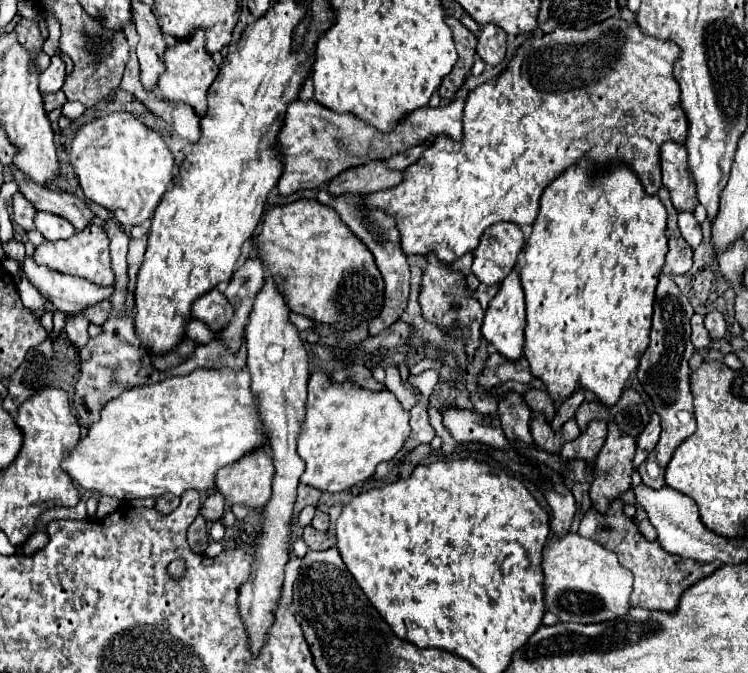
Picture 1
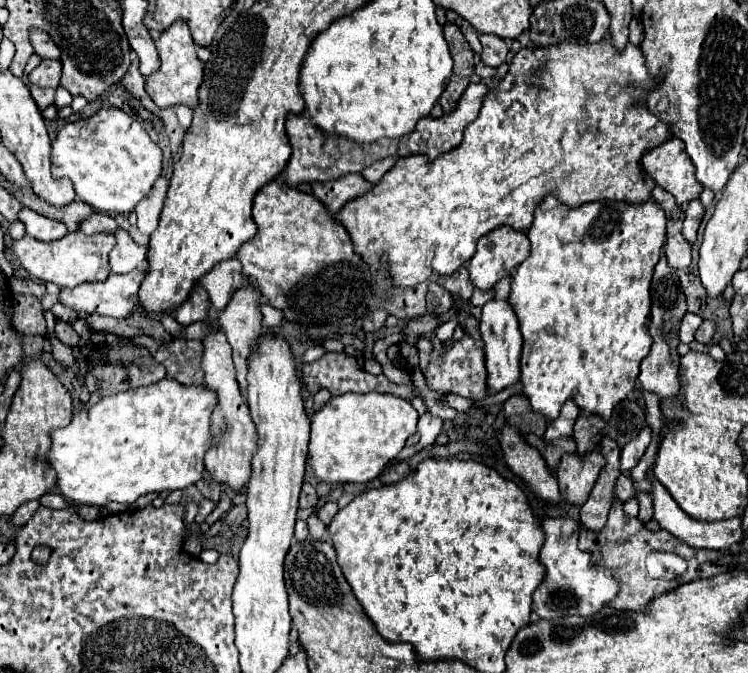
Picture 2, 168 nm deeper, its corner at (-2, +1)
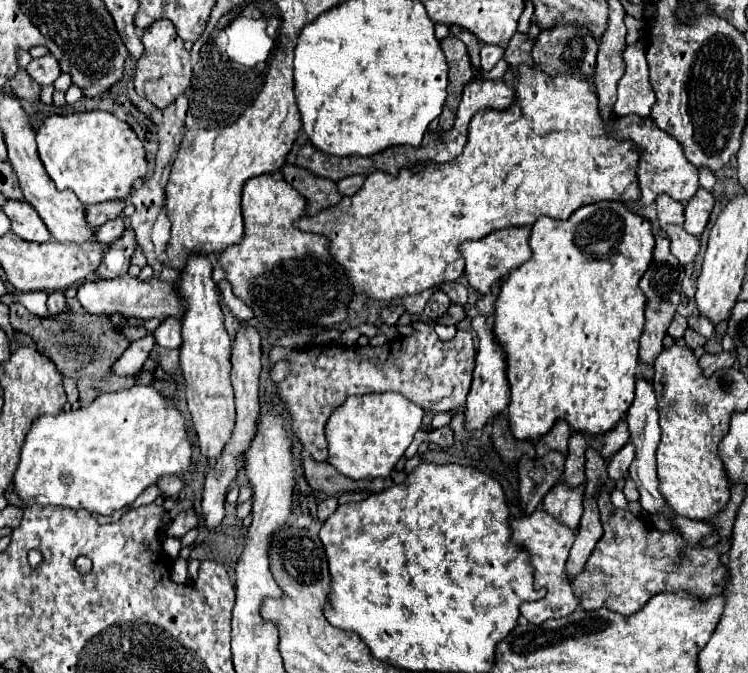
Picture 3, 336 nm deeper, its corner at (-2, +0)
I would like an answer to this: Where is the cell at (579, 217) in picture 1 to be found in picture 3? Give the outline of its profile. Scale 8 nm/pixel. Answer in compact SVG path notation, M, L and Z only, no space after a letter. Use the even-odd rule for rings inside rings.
M595 202L581 206L577 212L571 214L569 220L555 220L555 218L539 218L533 228L531 228L531 238L529 246L533 256L521 264L517 270L513 270L507 280L501 286L501 292L495 300L495 320L493 320L493 330L483 316L475 316L471 320L473 330L479 336L479 352L475 358L475 370L473 370L473 384L467 394L467 410L465 410L465 430L481 430L491 418L499 416L507 404L509 404L509 394L511 394L511 404L509 404L509 426L511 434L517 440L537 440L545 436L557 420L563 420L569 424L573 432L587 432L587 434L605 434L617 426L617 422L627 414L633 396L635 396L635 374L637 374L637 360L639 360L639 338L643 332L643 308L645 308L645 296L639 288L639 280L645 274L645 270L651 264L653 258L653 248L655 248L655 236L651 230L651 222L645 220L643 216L637 216L629 212L621 202Z

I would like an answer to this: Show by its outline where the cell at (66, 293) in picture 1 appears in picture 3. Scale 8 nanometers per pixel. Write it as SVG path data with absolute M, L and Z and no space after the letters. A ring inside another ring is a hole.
M119 276L113 280L87 280L79 286L77 298L81 306L89 314L121 314L121 316L137 316L141 320L149 318L167 318L175 316L181 318L183 314L183 302L177 298L173 282L161 282L157 278L151 278L147 282L141 282L137 276Z

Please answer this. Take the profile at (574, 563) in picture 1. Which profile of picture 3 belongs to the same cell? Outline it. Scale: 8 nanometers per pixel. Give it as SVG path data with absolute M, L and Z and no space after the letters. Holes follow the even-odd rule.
M541 510L533 512L531 516L525 516L525 518L515 518L515 520L511 520L509 526L511 526L511 542L515 546L527 550L527 554L531 558L535 584L543 584L547 590L545 598L541 598L537 602L521 604L521 616L527 618L531 624L541 624L549 618L563 618L563 616L569 616L571 612L575 612L579 608L579 598L573 594L571 582L567 580L567 574L565 574L569 551L575 540L575 532Z

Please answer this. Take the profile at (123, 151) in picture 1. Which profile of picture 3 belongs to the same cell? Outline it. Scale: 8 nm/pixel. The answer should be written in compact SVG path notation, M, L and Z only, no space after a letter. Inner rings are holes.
M103 110L49 114L35 130L35 140L39 158L55 186L59 190L73 190L87 206L127 198L133 180L147 172L143 142L137 140L127 122L121 122Z

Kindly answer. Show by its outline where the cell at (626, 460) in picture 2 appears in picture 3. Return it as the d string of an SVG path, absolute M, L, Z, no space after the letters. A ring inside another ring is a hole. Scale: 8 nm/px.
M629 442L629 444L625 444L625 448L621 448L621 450L613 456L613 460L609 460L609 466L607 466L609 478L611 478L611 480L623 478L623 476L627 474L627 470L629 470L631 462L633 462L633 456L635 456L635 448L633 448L633 444Z

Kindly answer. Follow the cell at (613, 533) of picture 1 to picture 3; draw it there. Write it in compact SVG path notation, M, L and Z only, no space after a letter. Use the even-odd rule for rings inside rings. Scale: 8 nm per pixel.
M605 490L599 494L597 504L603 536L589 556L583 574L573 580L577 592L581 592L583 610L605 606L629 616L641 610L647 600L659 592L683 590L695 598L711 598L723 592L727 570L719 560L721 554L717 546L699 548L687 544L677 530L659 532L629 510L615 508Z

